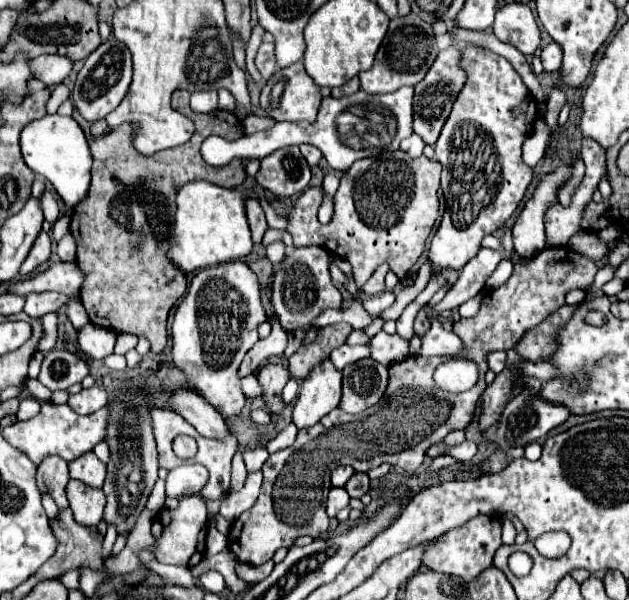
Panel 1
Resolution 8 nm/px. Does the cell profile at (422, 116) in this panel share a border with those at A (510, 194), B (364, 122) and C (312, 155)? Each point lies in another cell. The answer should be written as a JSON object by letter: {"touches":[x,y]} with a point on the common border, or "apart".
{"A":{"touches":[456,97]},"B":{"touches":[412,110]},"C":"apart"}

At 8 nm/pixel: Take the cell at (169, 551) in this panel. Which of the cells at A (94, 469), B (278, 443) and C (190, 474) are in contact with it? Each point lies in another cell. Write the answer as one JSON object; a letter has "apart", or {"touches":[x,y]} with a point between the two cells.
{"A":"apart","B":"apart","C":{"touches":[189,495]}}

